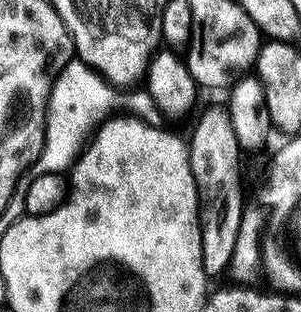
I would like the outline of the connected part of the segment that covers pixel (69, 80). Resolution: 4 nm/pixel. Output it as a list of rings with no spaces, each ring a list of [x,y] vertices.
[[[72,58],[56,74],[56,79],[52,83],[52,92],[48,98],[48,115],[44,118],[44,148],[36,162],[28,168],[27,178],[33,180],[43,175],[60,175],[67,172],[80,158],[96,128],[108,122],[117,113],[123,113],[152,127],[159,127],[162,123],[160,110],[148,96],[147,90],[121,89],[109,83],[83,59]]]

